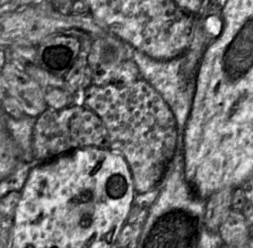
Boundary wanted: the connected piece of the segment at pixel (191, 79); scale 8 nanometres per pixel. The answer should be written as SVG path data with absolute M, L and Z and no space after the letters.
M131 48L131 59L138 67L141 79L148 82L163 98L171 109L177 126L177 142L175 153L183 152L184 148L184 130L187 119L189 117L193 96L195 93L195 74L184 74L183 63L185 60L185 52L175 58L166 61L152 59L144 53Z

